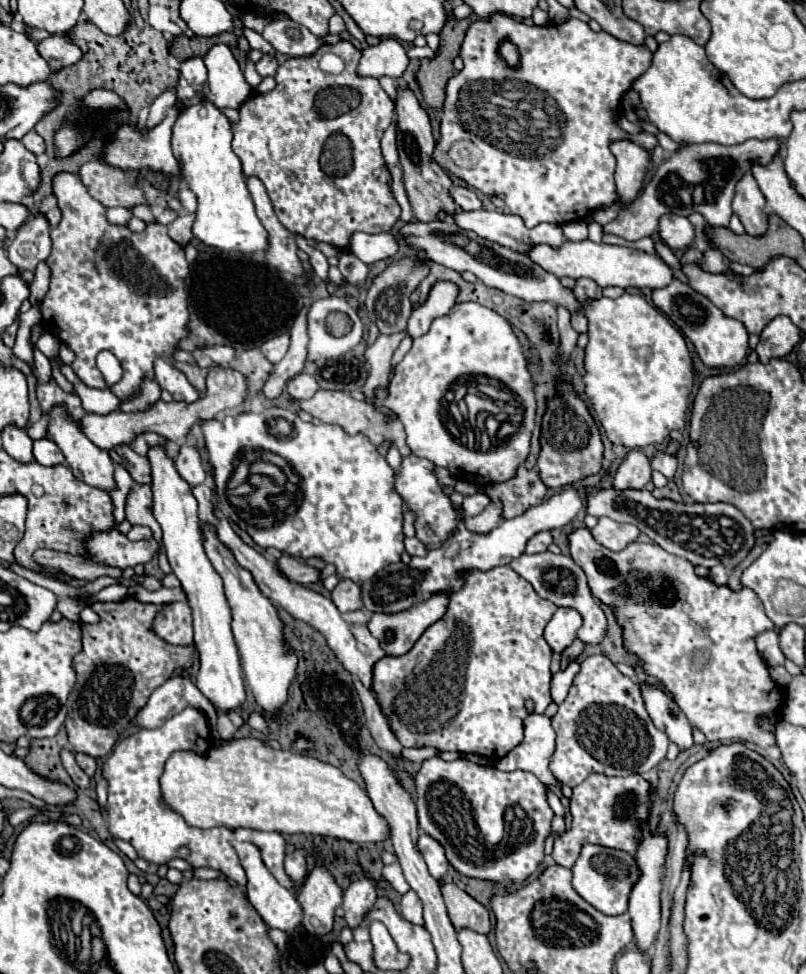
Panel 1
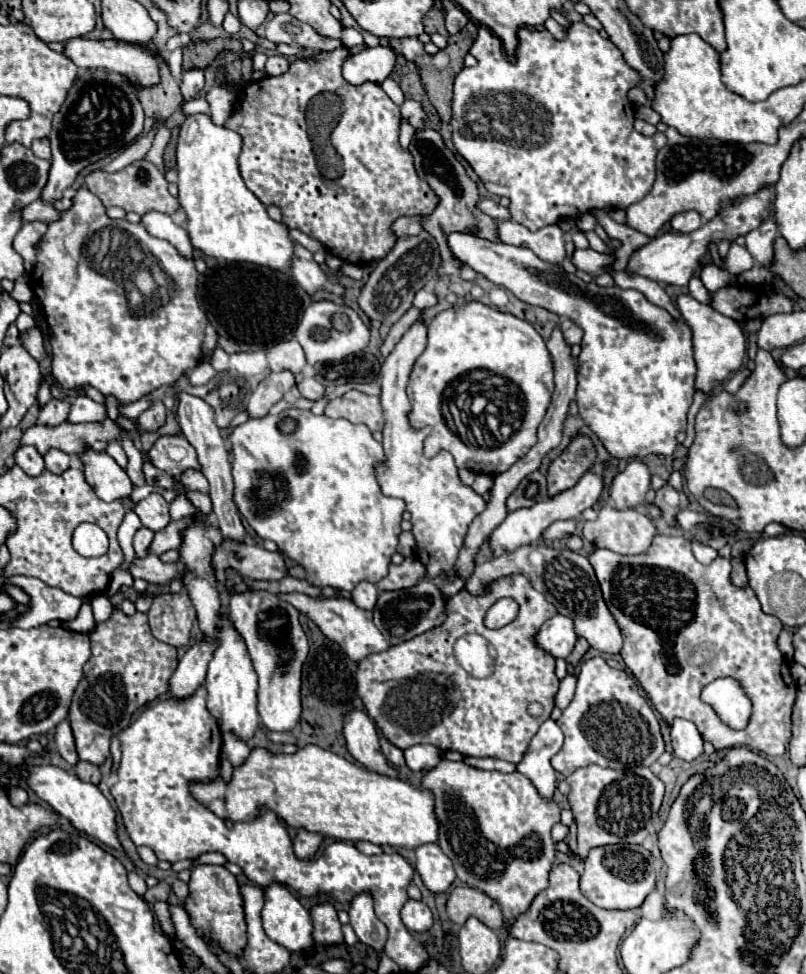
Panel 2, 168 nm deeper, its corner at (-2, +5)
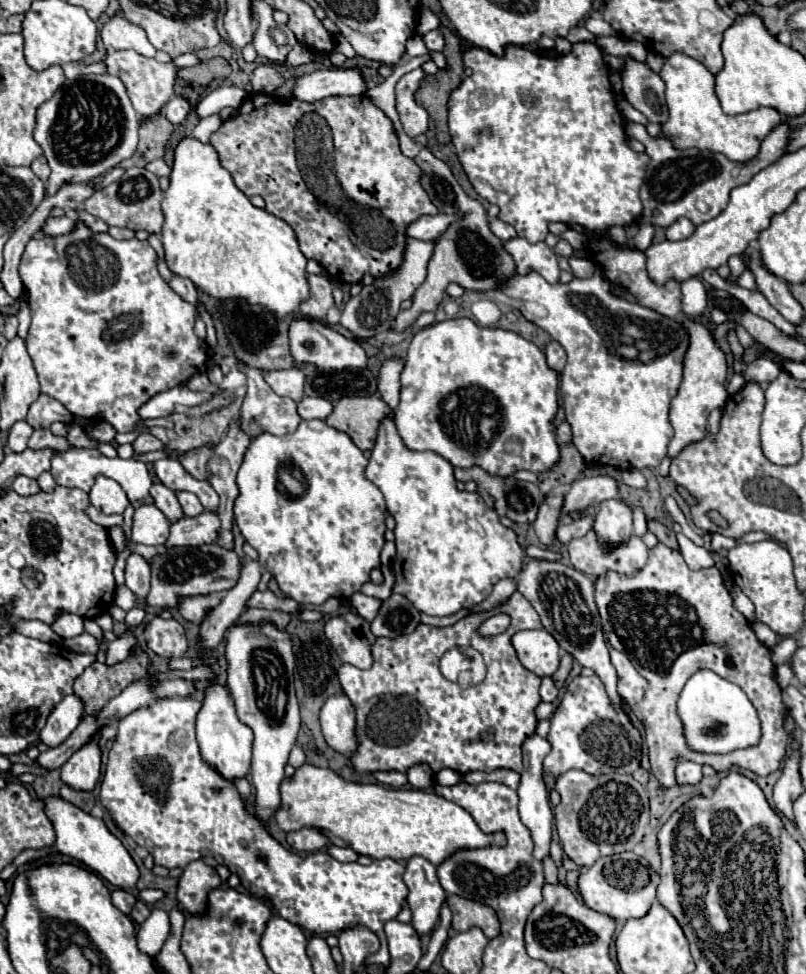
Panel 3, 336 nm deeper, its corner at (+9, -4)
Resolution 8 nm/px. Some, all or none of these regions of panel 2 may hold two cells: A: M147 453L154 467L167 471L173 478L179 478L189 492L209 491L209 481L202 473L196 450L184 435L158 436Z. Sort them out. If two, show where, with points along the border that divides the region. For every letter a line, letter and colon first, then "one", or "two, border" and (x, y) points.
A: two, border (200, 470), (188, 467), (179, 477)

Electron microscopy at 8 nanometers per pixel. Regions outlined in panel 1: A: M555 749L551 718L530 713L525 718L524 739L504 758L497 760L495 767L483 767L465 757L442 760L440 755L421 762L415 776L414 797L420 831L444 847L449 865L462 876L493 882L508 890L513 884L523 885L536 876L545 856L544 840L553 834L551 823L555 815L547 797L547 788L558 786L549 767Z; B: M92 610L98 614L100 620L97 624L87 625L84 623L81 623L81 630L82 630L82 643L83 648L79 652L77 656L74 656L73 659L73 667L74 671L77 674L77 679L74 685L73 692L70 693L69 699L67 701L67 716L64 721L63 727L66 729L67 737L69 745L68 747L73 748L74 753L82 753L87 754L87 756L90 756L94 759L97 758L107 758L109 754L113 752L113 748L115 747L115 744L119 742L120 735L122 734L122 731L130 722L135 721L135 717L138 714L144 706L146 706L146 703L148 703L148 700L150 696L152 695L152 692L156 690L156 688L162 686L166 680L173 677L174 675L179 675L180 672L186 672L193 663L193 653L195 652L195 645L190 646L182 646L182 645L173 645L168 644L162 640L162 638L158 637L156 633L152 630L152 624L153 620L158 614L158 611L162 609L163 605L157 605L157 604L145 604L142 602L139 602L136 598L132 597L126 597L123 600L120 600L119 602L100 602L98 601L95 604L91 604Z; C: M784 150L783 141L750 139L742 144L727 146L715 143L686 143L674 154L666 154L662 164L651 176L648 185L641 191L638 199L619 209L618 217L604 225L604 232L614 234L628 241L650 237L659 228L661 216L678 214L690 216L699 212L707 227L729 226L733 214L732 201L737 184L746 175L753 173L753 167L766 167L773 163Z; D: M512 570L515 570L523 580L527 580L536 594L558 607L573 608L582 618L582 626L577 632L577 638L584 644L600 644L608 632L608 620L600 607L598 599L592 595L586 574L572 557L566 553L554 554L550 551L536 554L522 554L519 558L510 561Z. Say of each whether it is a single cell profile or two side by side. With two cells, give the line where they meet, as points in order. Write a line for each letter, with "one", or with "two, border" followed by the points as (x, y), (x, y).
A: two, border (495, 767), (504, 771), (517, 769), (529, 771), (547, 787)
B: one
C: one
D: one

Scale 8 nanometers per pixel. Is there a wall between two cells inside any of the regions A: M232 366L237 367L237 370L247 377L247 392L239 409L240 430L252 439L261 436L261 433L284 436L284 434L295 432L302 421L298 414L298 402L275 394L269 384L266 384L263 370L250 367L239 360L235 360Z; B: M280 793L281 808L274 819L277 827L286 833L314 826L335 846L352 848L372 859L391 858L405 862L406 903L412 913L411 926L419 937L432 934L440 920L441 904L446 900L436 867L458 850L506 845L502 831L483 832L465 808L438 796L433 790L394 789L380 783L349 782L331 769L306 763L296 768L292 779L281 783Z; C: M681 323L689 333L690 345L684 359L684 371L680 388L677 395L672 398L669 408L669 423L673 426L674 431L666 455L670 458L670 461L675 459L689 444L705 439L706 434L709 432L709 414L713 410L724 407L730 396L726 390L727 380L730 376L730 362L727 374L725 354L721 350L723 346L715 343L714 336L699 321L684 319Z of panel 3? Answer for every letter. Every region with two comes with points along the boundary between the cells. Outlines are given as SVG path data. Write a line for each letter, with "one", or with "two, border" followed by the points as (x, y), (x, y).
A: one
B: two, border (405, 862), (414, 855), (422, 855), (435, 867)
C: one

